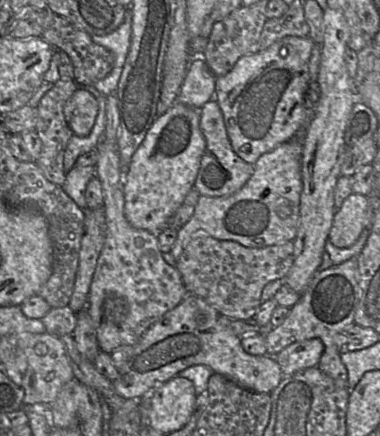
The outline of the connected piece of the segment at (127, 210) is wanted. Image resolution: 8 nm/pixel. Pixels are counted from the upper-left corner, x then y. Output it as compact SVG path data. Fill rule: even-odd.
M180 102L158 116L133 154L124 176L124 215L136 229L159 233L183 203L194 183L205 152L200 110Z

